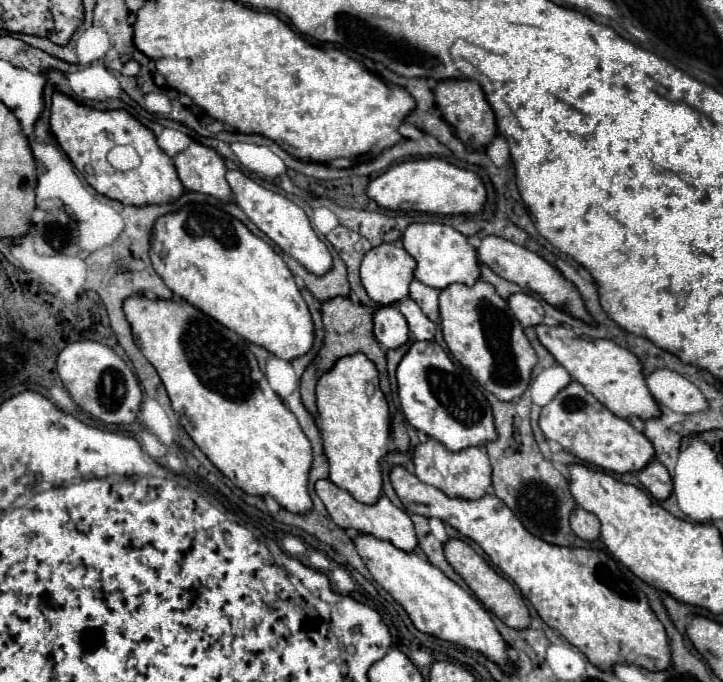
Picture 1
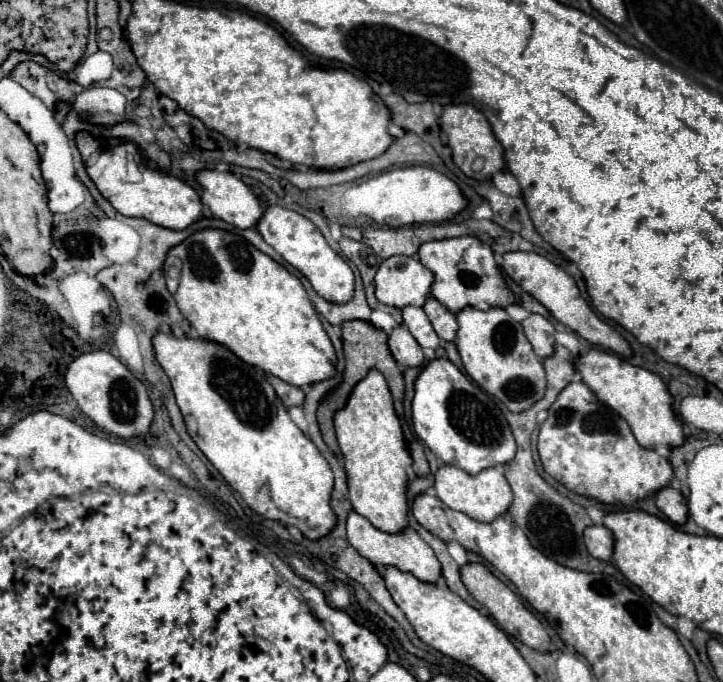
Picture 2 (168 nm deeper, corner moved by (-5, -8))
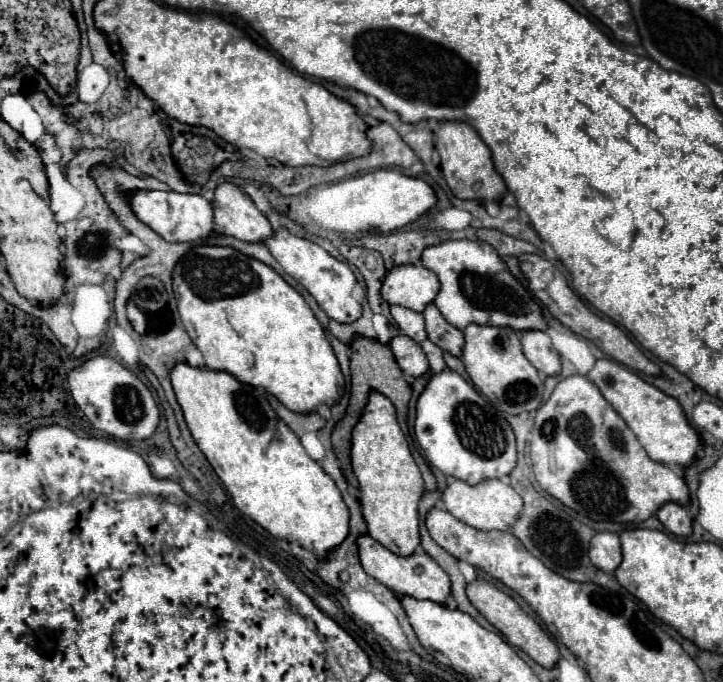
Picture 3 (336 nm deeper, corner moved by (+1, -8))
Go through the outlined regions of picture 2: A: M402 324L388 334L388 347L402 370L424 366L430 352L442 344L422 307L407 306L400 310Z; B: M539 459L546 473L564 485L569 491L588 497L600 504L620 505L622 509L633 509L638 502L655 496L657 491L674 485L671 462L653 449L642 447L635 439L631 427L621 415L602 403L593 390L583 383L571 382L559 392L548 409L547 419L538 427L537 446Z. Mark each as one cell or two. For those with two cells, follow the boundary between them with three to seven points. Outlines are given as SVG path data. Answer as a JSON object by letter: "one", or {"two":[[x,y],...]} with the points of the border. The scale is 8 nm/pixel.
{"A":{"two":[[402,324],[414,338],[425,352]]},"B":"one"}

